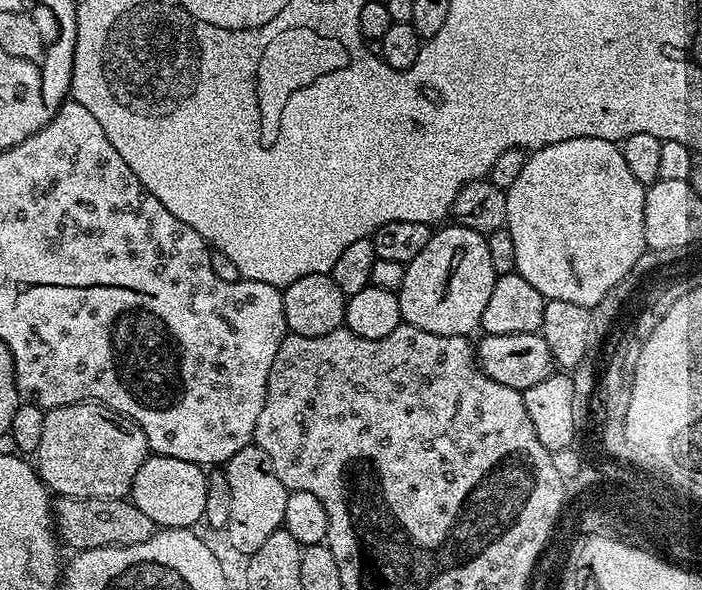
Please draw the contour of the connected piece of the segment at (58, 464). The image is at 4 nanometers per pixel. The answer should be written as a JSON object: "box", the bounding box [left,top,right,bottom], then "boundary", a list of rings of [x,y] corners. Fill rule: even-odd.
{"box":[34,402,149,500],"boundary":[[[85,402],[45,411],[34,467],[49,493],[56,496],[118,500],[131,493],[134,474],[149,455],[146,434],[134,421],[104,404]]]}

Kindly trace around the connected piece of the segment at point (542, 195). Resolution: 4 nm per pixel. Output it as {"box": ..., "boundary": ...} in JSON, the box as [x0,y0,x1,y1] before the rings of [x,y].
{"box":[506,138,649,310],"boundary":[[[570,138],[566,142],[554,142],[550,146],[537,148],[525,159],[522,170],[518,173],[517,180],[514,181],[514,186],[510,186],[506,191],[508,194],[506,198],[506,218],[508,219],[506,227],[510,238],[514,238],[516,271],[520,273],[522,278],[526,278],[526,282],[530,282],[530,286],[534,286],[534,290],[538,290],[538,294],[544,296],[545,301],[574,302],[577,306],[591,310],[598,302],[602,302],[603,299],[609,298],[615,293],[619,283],[627,276],[632,275],[634,262],[638,262],[638,258],[642,258],[642,254],[649,251],[646,242],[646,226],[644,225],[645,185],[640,184],[638,178],[634,178],[634,174],[630,174],[630,170],[626,166],[626,158],[622,158],[619,147],[611,140]]]}

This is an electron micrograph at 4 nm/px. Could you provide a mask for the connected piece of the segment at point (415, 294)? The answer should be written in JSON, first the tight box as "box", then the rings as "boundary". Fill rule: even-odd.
{"box":[398,227,497,336],"boundary":[[[451,227],[433,231],[430,242],[426,242],[418,258],[406,265],[406,278],[402,278],[398,293],[400,318],[403,323],[418,326],[418,330],[430,330],[430,334],[468,336],[480,328],[482,310],[486,310],[486,302],[490,298],[490,290],[494,290],[497,275],[490,262],[490,246],[485,233],[475,232],[472,228]]]}

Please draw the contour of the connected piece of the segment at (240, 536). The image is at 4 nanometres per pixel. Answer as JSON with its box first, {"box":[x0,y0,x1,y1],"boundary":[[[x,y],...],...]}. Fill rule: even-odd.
{"box":[226,442,289,558],"boundary":[[[255,442],[238,450],[238,454],[228,460],[226,471],[230,482],[230,522],[226,535],[241,552],[241,557],[247,558],[283,525],[289,491],[282,482],[278,482],[278,474],[274,474],[274,466],[270,466],[270,454],[266,454],[266,450],[259,448]]]}

